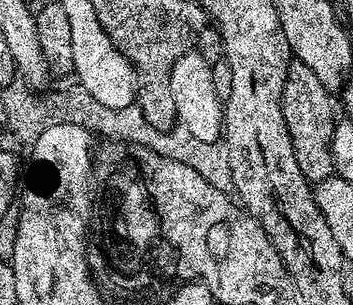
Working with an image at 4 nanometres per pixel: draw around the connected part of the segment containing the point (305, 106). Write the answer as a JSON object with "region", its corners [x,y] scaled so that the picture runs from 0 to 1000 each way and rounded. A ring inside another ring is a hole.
{"region":[[[827,197],[816,210],[799,305],[805,407],[827,459],[839,538],[850,538],[850,564],[861,564],[870,597],[881,603],[907,600],[946,570],[935,462],[946,443],[952,377],[935,321],[941,321],[938,298],[924,295],[918,275],[907,275],[895,236],[884,236],[873,210],[841,197]]]}

